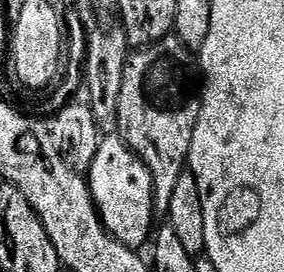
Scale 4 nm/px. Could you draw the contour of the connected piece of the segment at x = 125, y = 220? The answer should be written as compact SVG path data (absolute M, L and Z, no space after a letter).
M119 135L105 136L98 147L91 169L86 174L92 190L93 203L108 232L118 243L140 251L149 244L154 233L152 213L156 209L156 194L152 192L152 176L146 163Z

